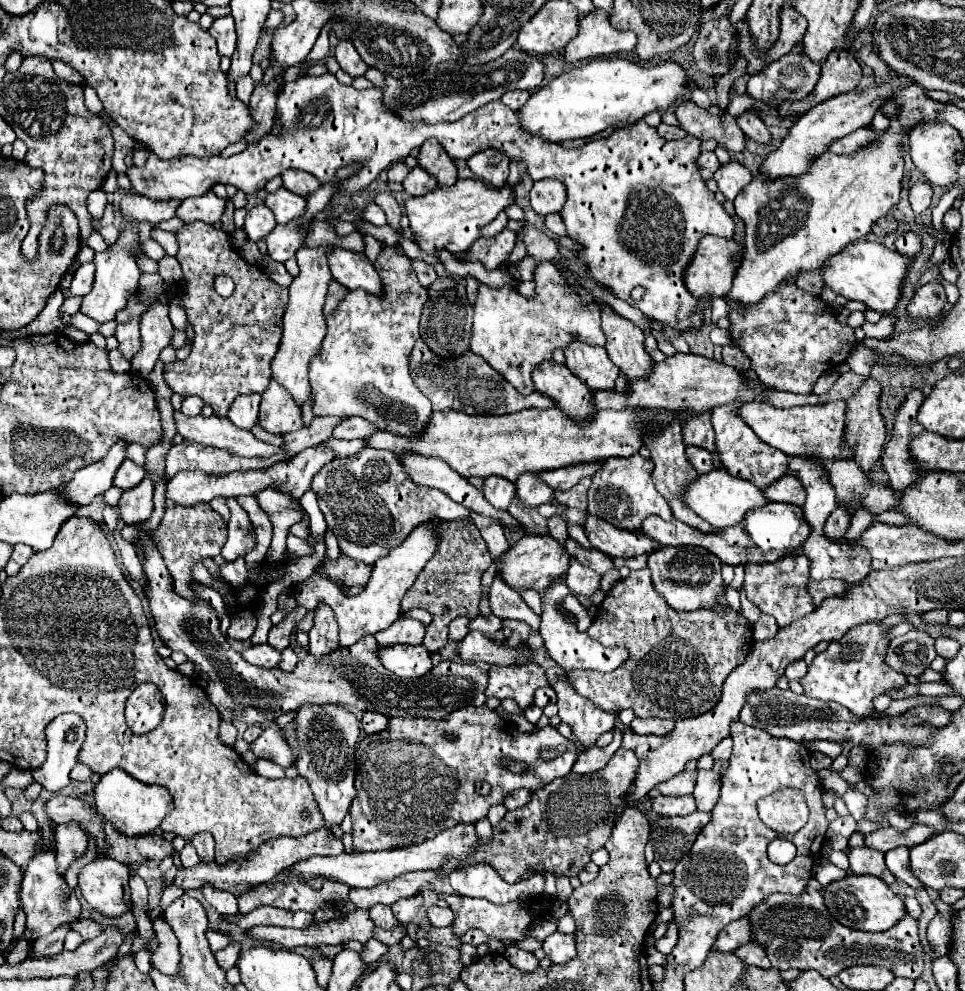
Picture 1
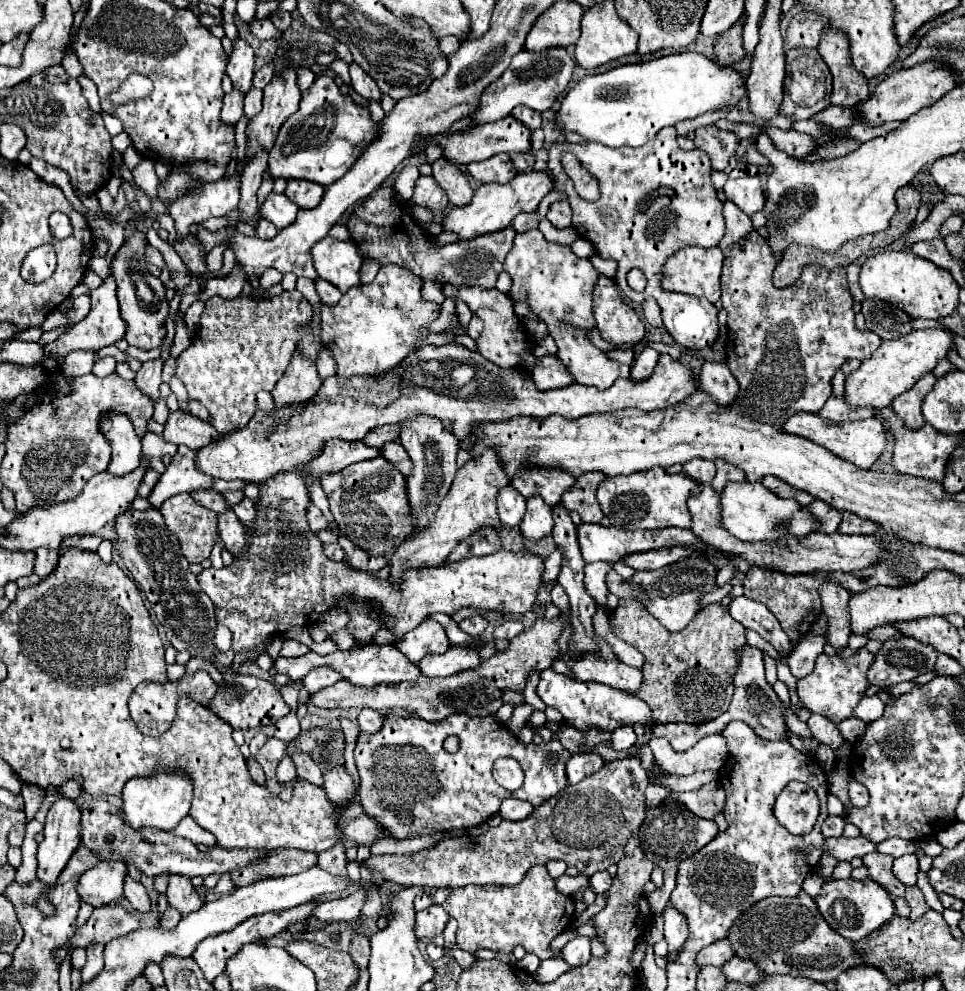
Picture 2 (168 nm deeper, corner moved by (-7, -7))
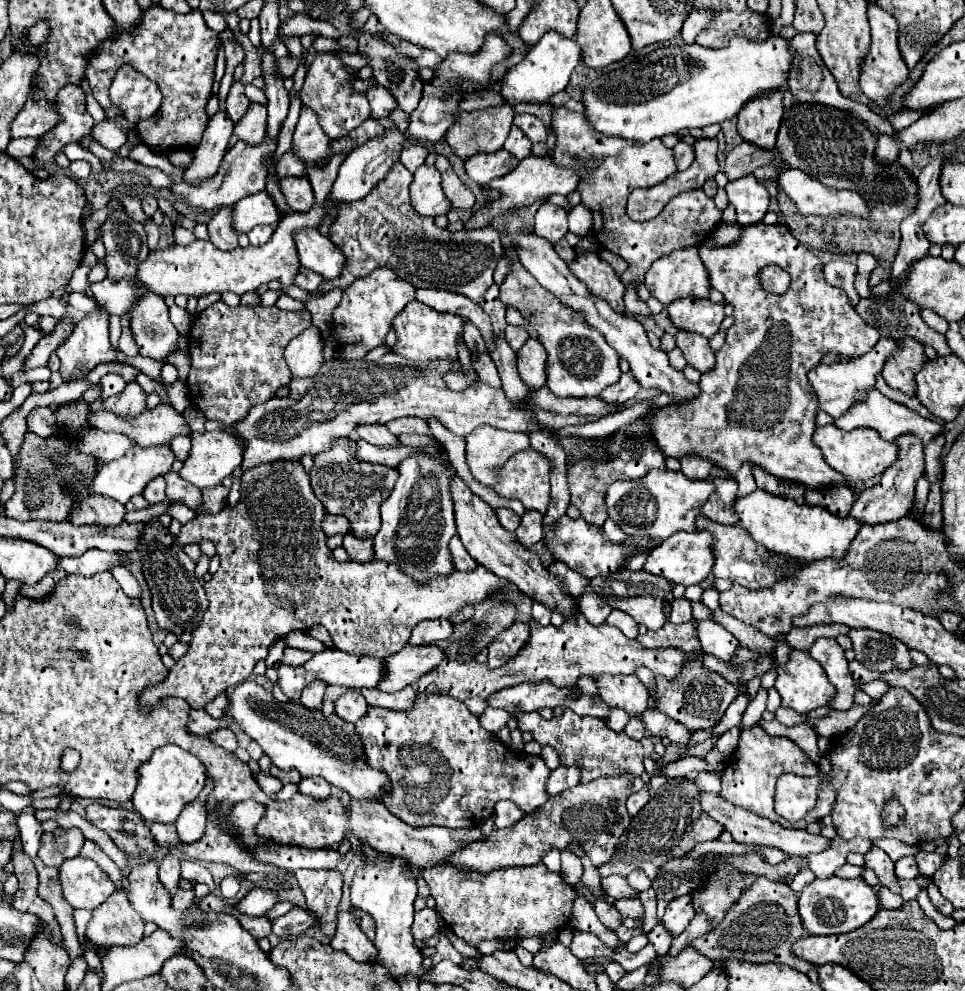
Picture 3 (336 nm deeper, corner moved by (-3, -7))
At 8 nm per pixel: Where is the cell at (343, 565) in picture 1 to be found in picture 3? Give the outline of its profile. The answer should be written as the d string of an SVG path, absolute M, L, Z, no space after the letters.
M352 534L344 536L344 544L342 544L348 552L348 556L354 562L370 562L374 559L374 548L372 538L366 540L358 540Z

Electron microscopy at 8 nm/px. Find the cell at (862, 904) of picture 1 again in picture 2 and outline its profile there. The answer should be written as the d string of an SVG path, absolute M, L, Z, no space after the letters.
M854 878L826 880L822 886L822 892L814 898L814 902L822 918L830 924L830 928L834 928L834 932L838 932L846 940L866 938L876 928L886 924L896 912L890 894L870 878L868 880L854 880Z

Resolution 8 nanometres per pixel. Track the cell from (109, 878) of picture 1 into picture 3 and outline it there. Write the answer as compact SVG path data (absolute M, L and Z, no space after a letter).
M80 856L64 860L58 878L62 894L72 908L94 910L116 890L114 882L102 872L102 868Z

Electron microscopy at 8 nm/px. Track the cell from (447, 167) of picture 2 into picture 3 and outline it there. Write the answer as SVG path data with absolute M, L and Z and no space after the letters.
M438 156L436 168L442 174L442 188L444 188L446 198L452 202L452 206L458 208L458 210L470 210L474 206L476 198L470 192L470 188L456 176L456 172L452 170L452 164L448 162L448 158Z

